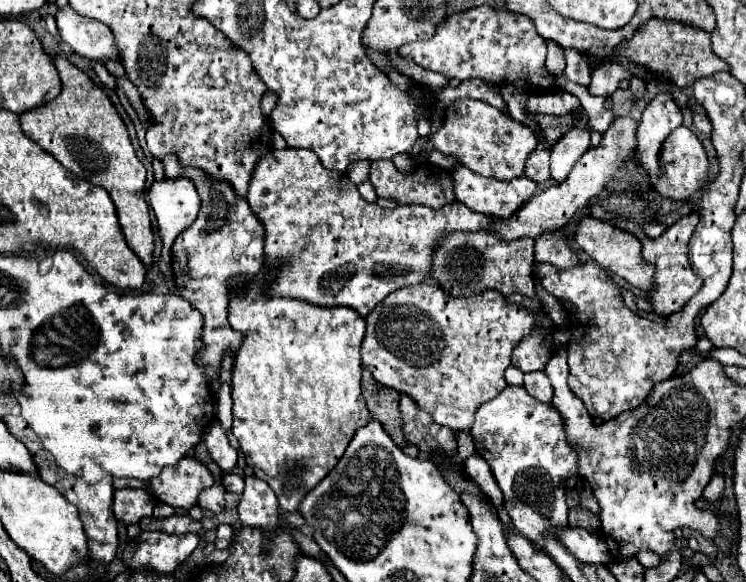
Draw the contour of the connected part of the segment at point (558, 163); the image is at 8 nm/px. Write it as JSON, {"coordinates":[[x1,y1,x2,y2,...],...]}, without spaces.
{"coordinates":[[570,128,552,148,550,170,554,170,554,180,564,182,578,158,590,148,590,132,586,128]]}

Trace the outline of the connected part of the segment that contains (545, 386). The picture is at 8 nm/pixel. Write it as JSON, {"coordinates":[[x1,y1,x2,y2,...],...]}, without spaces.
{"coordinates":[[544,372,524,374,524,388,530,392,530,396,534,396,540,402,552,400,552,386,550,386,550,380]]}

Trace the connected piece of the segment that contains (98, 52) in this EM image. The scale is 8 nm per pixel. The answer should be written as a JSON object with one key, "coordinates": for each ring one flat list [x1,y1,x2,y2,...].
{"coordinates":[[70,6,56,12,58,34,78,56,120,56,116,52,112,30,92,18,80,16]]}

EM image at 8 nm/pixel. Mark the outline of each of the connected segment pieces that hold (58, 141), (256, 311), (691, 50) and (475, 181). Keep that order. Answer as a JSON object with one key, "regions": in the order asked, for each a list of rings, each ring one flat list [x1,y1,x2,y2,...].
{"regions":[[[58,56,54,62,62,78,62,92,56,100,20,114,22,130,32,142,44,148,44,152,52,154,62,166,66,166,66,170,82,180,88,180,94,186,102,186,108,190,110,198,116,204,118,220,128,246,136,252,144,266,152,266,154,234,150,208,146,202,146,168,138,160,130,144,128,130,100,86,96,86,66,58]],[[272,264,268,266,262,274,268,274,268,276,260,276,256,280,246,280,246,282,238,282,236,278,228,280,228,286,230,286,230,306,228,306,228,318,230,318,230,324,236,332,242,332,242,344,240,348,236,350,234,354,234,368,232,368,232,400,234,400,234,406,232,406,232,412,234,412,234,426,232,426,232,432,234,436,238,438,240,442,240,448,242,452,246,454,246,464,256,472,256,476,260,480,264,480,278,496,278,502,280,502,280,508,282,510,288,510,288,512,296,512,298,506,300,506,300,500,338,464,338,460,342,458,346,446,350,444,352,436,356,434,358,430,358,420,370,420,370,412,366,408,366,402,364,402,364,396,362,396,362,388,360,388,360,372,362,372,362,362,360,362,360,344,364,340,364,330,366,330,366,322,362,320,362,316,352,310,352,308,342,308,342,306,336,306,336,308,324,308,324,306,312,306,308,302,302,302,302,300,294,300,294,298,280,298,280,296,272,296,270,294,270,284,272,280,276,278,280,270,280,264]],[[654,18,648,20,648,24,644,24,632,40,616,48,616,54,620,60,626,58,630,62,642,64,654,74,668,74,672,84,678,88,688,88,696,78,728,70,728,64,716,58,710,48,710,34,700,32,698,28,690,28,666,20,654,20]],[[452,166,452,182,454,182,454,196,458,202,462,202,464,206,468,206,472,212,482,212,488,216,496,216,496,218,508,218,512,216,528,198,534,196,536,190,536,182,528,180,526,176,510,180,510,182,500,182,500,180,488,180,482,176,476,176,474,172,470,172,464,166]]]}

